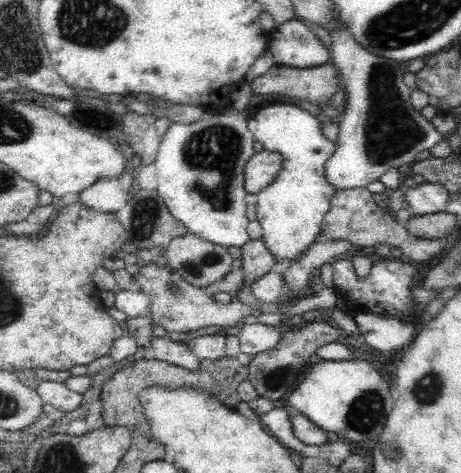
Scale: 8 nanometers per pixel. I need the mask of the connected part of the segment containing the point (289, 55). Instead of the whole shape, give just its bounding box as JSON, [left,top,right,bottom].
[269,21,331,67]

